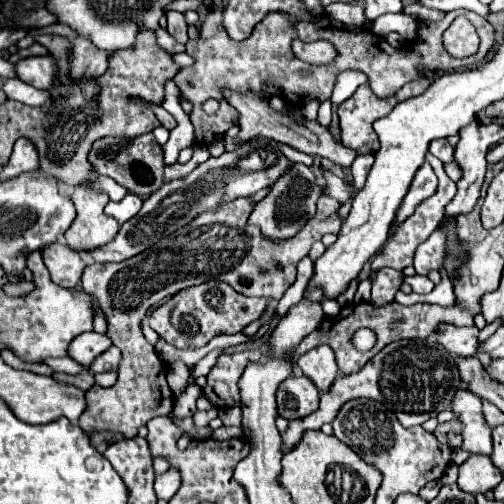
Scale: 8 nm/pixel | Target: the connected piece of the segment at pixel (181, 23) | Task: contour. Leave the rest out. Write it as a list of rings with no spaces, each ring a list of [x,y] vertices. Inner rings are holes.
[[[169,10],[167,12],[167,32],[181,44],[187,42],[187,24],[185,24],[185,18],[181,12],[175,12],[175,10]]]

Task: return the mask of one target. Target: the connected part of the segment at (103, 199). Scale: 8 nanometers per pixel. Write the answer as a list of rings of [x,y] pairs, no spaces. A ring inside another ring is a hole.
[[[77,186],[71,200],[77,208],[77,218],[65,232],[67,246],[79,252],[95,250],[101,244],[109,244],[115,238],[115,232],[119,232],[117,220],[103,212],[105,204],[109,202],[109,196]]]

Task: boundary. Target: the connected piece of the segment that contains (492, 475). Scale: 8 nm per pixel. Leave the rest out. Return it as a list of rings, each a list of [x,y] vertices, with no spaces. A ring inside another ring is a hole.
[[[469,456],[459,466],[459,488],[469,494],[487,494],[501,482],[501,470],[489,456]]]

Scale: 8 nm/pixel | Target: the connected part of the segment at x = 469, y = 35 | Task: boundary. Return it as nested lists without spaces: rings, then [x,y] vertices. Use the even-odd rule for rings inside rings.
[[[457,16],[453,24],[445,30],[445,44],[447,52],[455,58],[467,58],[477,52],[479,36],[467,16]]]

